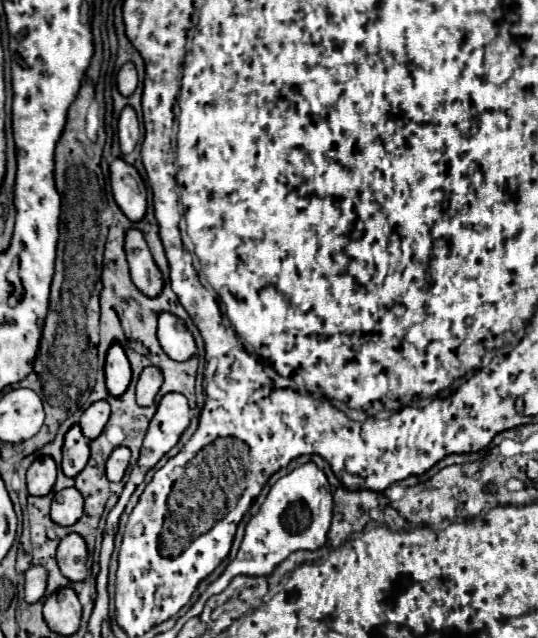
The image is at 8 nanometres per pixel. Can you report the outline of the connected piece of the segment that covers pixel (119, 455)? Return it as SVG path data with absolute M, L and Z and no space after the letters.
M126 446L116 448L116 450L110 454L108 462L106 462L108 480L110 480L110 482L120 482L122 476L124 476L124 472L126 472L126 468L128 468L128 462L130 462L130 450L128 450Z

